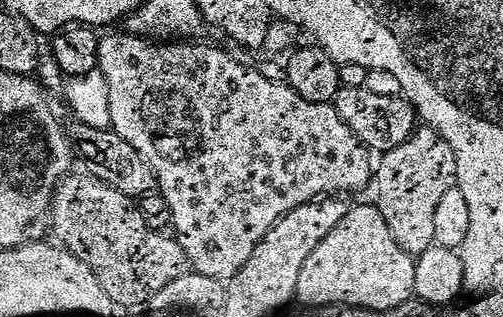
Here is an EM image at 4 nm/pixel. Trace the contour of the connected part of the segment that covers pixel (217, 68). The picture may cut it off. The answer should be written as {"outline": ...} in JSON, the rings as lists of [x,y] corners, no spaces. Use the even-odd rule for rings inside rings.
{"outline":[[[104,35],[99,42],[97,70],[109,86],[111,128],[118,136],[125,138],[125,142],[129,142],[129,146],[133,146],[133,150],[137,150],[137,154],[141,154],[141,158],[145,158],[145,162],[149,162],[149,166],[155,171],[158,191],[163,193],[165,202],[169,202],[171,228],[179,245],[185,250],[194,271],[214,280],[229,281],[235,277],[237,270],[241,270],[241,266],[245,266],[245,262],[249,262],[249,258],[253,258],[253,250],[257,250],[261,238],[265,238],[265,234],[269,234],[269,230],[273,230],[273,226],[277,226],[277,222],[285,218],[285,214],[297,210],[297,206],[305,206],[311,200],[347,194],[343,192],[359,192],[370,180],[372,183],[372,149],[363,144],[351,127],[343,121],[334,103],[309,102],[292,90],[290,84],[286,82],[278,84],[277,81],[270,80],[265,73],[234,60],[229,53],[222,52],[211,44],[156,42],[142,36],[122,35],[107,37]]]}

